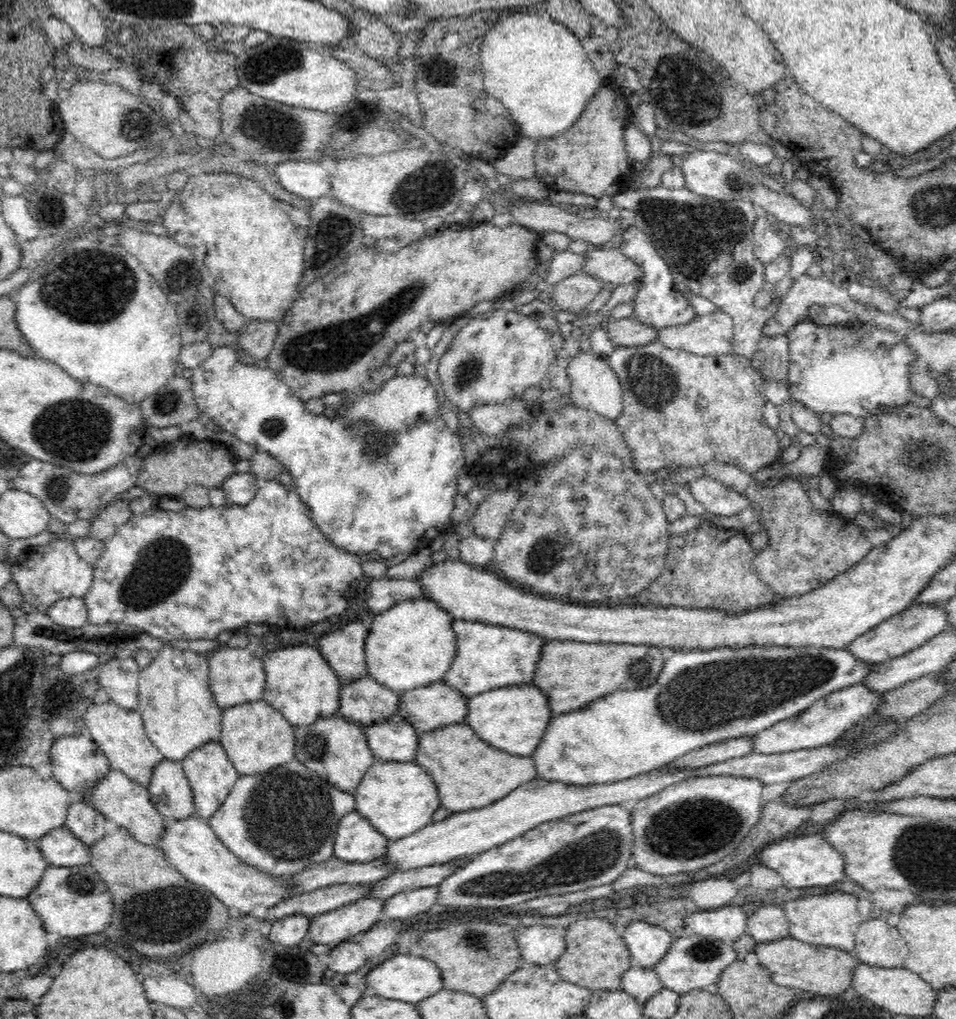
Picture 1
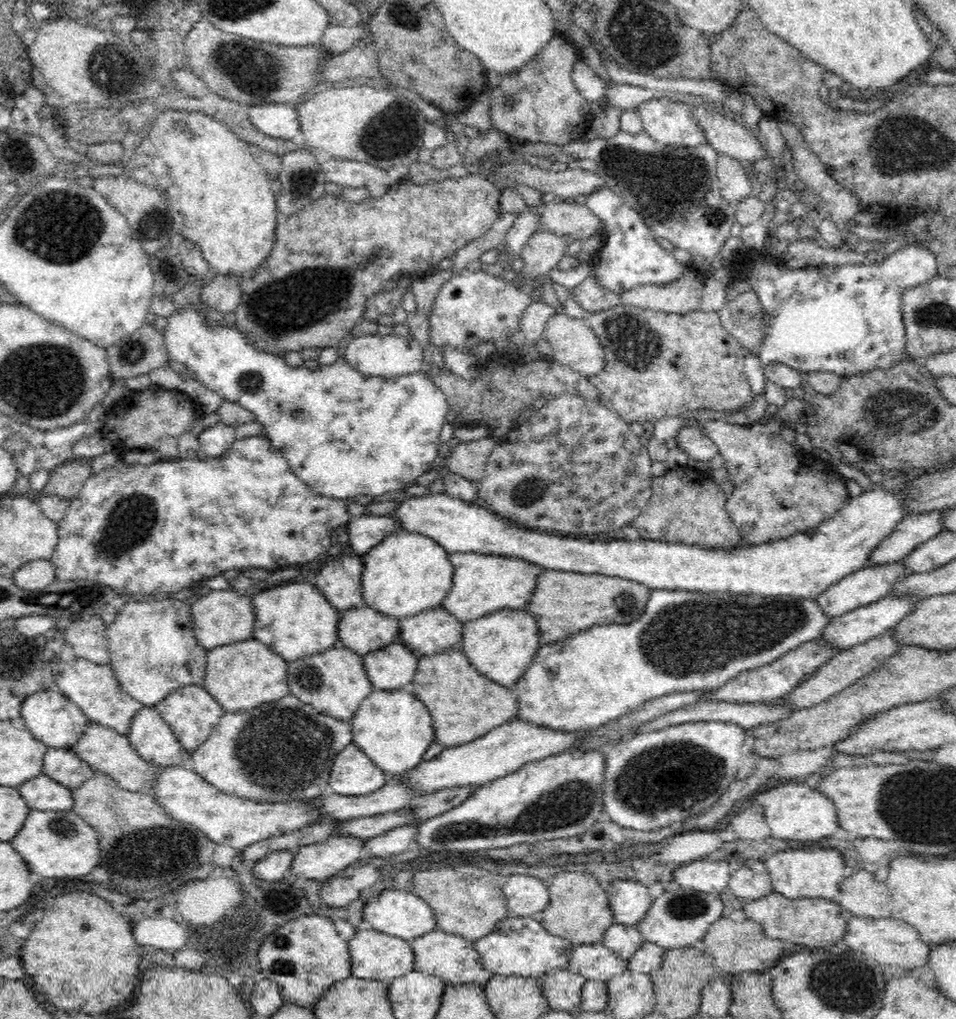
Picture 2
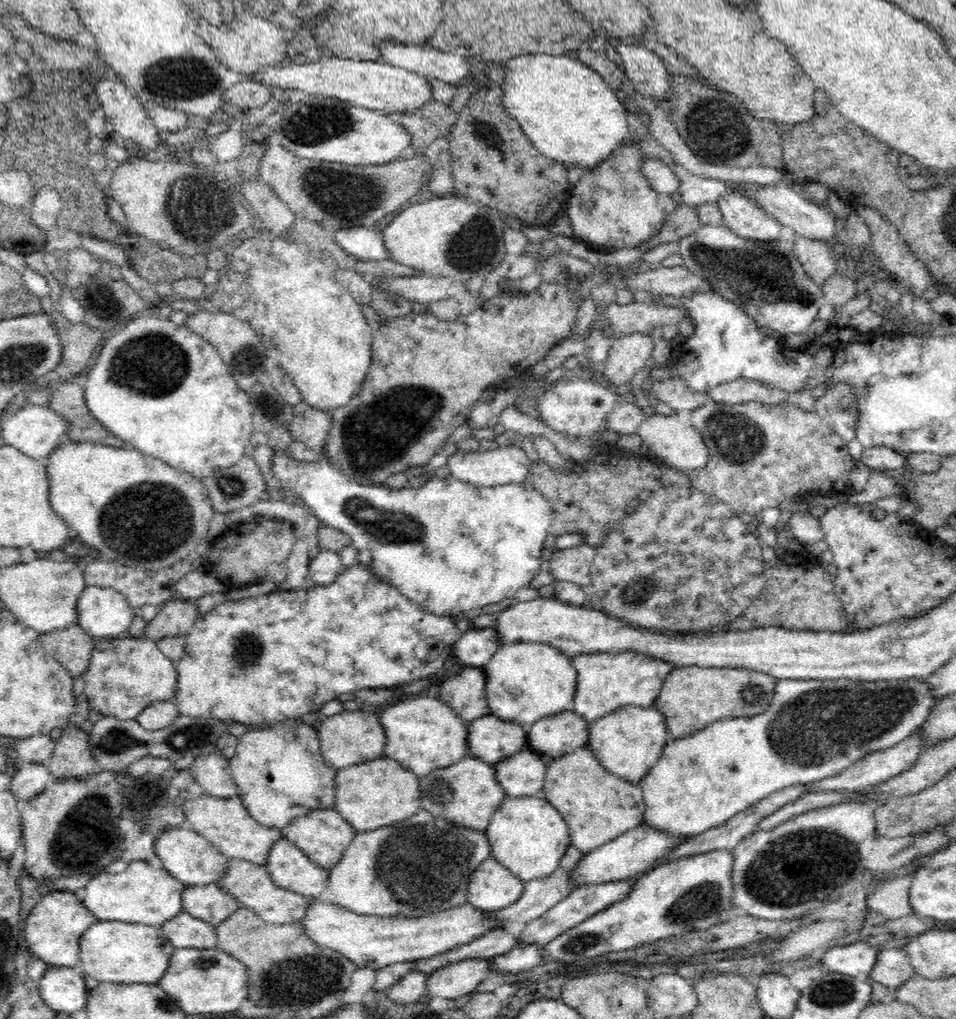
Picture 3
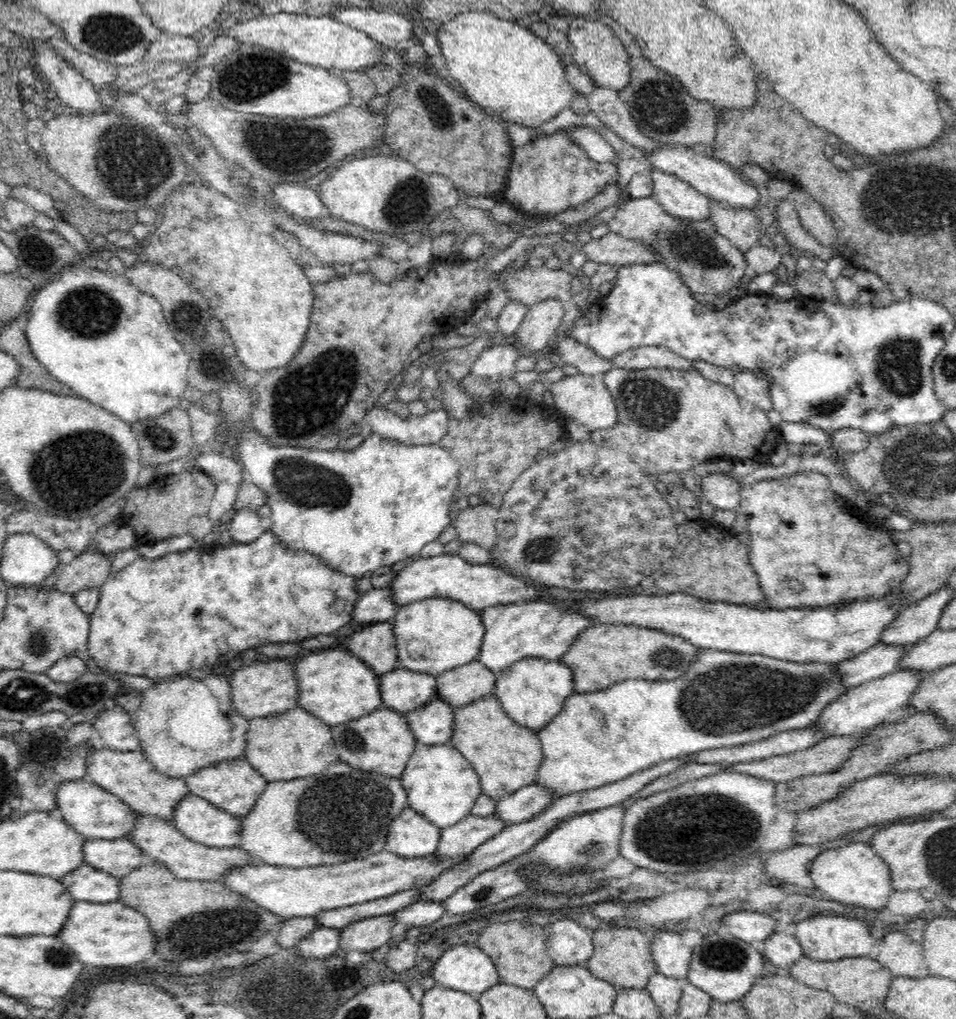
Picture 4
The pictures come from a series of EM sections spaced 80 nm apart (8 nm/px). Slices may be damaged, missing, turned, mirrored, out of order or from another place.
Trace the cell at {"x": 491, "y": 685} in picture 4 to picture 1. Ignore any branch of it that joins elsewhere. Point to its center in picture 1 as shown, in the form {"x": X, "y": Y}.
{"x": 431, "y": 708}

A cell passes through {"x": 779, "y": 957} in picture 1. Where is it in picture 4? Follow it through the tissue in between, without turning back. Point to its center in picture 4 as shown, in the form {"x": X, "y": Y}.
{"x": 861, "y": 982}

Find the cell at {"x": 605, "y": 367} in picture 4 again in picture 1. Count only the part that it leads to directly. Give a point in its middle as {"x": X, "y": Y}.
{"x": 629, "y": 332}

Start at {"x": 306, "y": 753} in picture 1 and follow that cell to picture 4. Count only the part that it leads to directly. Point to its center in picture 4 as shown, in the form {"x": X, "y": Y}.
{"x": 383, "y": 743}

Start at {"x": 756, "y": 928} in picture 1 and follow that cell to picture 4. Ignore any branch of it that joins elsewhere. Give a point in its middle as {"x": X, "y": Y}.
{"x": 783, "y": 951}

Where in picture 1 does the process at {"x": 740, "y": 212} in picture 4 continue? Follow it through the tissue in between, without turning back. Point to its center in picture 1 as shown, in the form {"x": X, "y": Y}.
{"x": 768, "y": 246}

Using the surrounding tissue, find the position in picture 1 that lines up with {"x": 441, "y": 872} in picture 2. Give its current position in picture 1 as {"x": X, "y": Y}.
{"x": 454, "y": 933}

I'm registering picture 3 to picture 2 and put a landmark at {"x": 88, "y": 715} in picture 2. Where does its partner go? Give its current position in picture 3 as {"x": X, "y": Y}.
{"x": 218, "y": 850}

